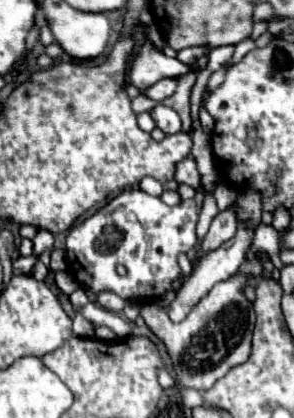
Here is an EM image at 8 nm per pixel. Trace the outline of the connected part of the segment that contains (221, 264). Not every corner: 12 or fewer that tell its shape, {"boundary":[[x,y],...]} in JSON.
{"boundary":[[255,229],[237,233],[209,251],[179,289],[167,313],[183,321],[213,289],[237,273],[253,247]]}

